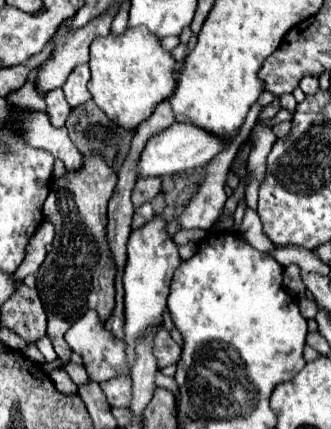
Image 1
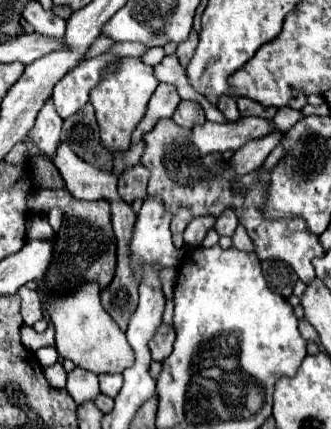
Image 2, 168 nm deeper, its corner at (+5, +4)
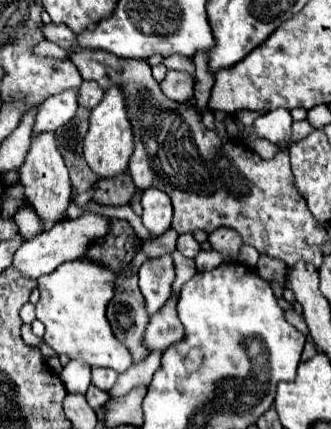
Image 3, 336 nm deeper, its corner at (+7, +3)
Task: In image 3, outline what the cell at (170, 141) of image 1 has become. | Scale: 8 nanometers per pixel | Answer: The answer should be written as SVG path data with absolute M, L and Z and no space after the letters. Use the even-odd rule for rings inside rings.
M275 109L255 119L253 131L257 137L271 143L285 143L291 137L291 123L293 119L289 109Z

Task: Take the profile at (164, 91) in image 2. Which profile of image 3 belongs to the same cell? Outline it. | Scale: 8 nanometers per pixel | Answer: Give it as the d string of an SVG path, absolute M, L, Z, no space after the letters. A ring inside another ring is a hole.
M167 71L165 79L161 81L161 91L171 101L189 103L193 99L193 79L181 71Z

